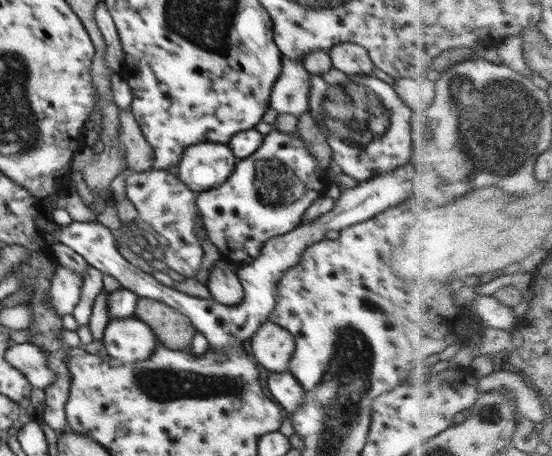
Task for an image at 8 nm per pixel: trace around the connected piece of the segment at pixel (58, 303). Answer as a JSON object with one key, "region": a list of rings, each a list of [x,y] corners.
{"region":[[[57,265],[56,274],[51,278],[51,285],[47,290],[47,297],[54,313],[62,316],[72,314],[80,300],[83,279],[80,273]]]}

